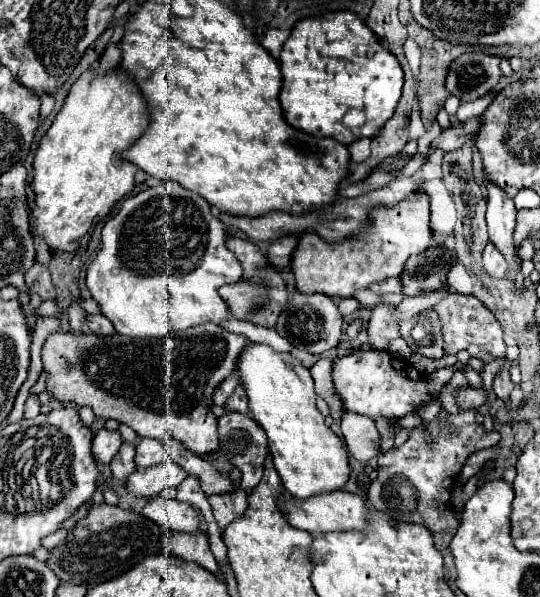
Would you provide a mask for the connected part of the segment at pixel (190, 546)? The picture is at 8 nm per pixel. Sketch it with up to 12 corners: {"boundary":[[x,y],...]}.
{"boundary":[[204,531],[172,533],[170,549],[184,561],[218,575],[218,563]]}

